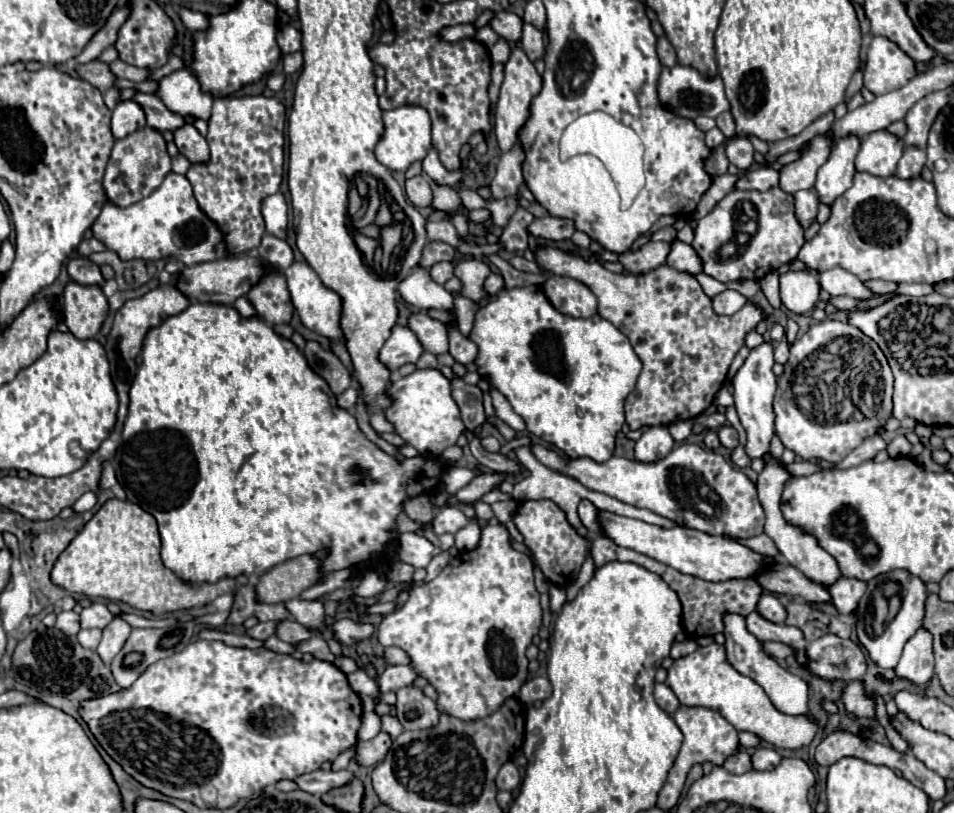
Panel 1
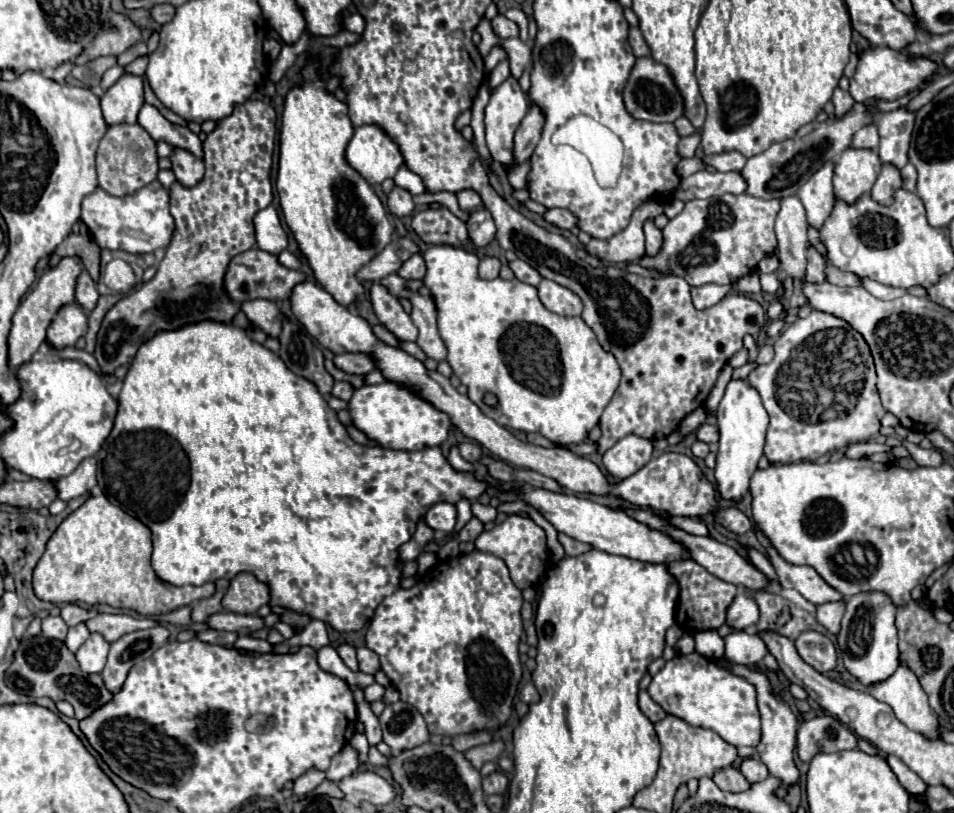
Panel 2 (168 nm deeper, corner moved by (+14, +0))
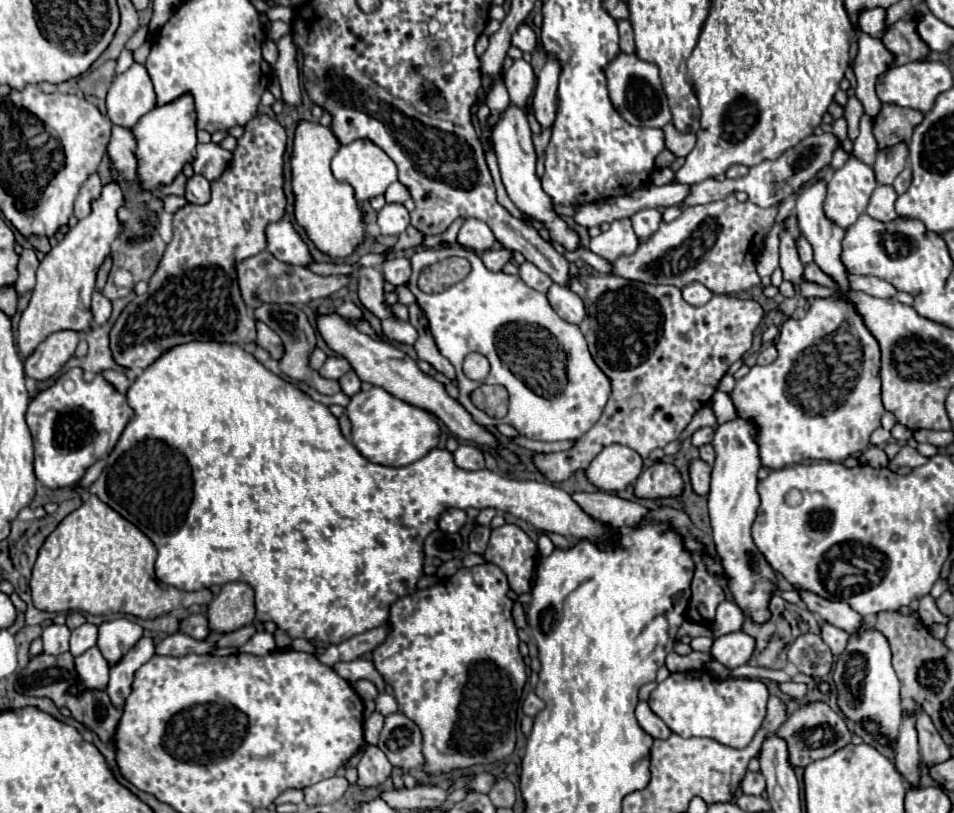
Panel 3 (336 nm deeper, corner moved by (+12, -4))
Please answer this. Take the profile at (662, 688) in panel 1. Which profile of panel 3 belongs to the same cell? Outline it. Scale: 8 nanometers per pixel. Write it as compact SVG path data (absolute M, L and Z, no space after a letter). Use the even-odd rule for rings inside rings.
M640 702L636 706L636 718L638 718L638 724L652 736L652 738L666 738L670 736L670 728L650 710L648 702Z

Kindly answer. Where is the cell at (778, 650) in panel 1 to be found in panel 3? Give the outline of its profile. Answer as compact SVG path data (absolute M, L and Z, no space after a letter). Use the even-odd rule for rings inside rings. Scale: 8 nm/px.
M734 632L734 634L724 634L714 640L712 646L712 658L722 662L728 668L738 668L742 664L748 664L752 652L754 652L754 638L748 636L746 632Z

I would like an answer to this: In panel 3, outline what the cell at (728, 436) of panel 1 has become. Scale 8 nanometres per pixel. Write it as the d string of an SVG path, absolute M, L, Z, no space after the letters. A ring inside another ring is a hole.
M700 428L692 434L692 446L700 448L704 444L710 444L712 438L714 438L714 428Z

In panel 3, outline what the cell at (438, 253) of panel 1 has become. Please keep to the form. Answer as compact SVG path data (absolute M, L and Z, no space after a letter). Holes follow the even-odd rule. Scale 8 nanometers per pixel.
M262 250L256 256L250 256L246 260L242 260L236 266L238 272L238 284L240 284L240 292L244 298L244 304L254 310L260 306L260 302L268 304L294 304L294 306L302 306L308 304L312 300L320 300L320 298L328 298L330 294L338 292L340 288L348 286L350 276L318 276L314 272L310 272L304 266L292 266L286 262L276 260L268 250Z

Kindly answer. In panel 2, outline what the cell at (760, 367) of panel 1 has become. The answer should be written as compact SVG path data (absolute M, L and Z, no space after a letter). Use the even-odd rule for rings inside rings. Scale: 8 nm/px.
M746 380L730 382L726 388L726 394L716 410L720 440L718 440L718 454L716 454L716 492L722 500L742 502L742 498L748 492L752 472L756 472L758 460L762 456L766 428L768 428L768 412L762 406L762 400L758 392L748 386Z

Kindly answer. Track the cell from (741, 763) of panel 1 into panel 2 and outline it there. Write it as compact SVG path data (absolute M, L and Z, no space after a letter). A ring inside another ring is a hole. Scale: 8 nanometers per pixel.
M728 766L728 768L718 770L716 776L714 776L714 782L724 792L744 792L744 790L750 788L748 780L734 766Z

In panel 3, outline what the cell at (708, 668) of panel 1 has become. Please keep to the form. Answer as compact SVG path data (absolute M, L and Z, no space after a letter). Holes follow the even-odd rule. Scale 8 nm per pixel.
M692 670L692 672L674 672L664 682L656 686L656 690L650 692L650 708L656 716L660 716L666 726L676 732L682 738L702 736L702 738L714 738L716 742L730 746L730 748L746 748L754 734L758 732L764 714L766 714L766 702L768 702L768 688L760 680L750 678L726 678L726 680L714 680L706 670Z

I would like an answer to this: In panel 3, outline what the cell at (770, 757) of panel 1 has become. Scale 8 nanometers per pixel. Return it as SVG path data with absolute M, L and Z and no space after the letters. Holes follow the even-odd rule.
M746 772L744 780L742 780L742 790L746 794L762 794L766 790L766 782L764 776L760 772Z

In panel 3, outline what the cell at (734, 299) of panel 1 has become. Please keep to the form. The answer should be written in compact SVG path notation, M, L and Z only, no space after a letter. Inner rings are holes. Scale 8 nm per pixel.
M690 284L690 288L682 288L682 296L692 306L704 306L714 294L704 284Z

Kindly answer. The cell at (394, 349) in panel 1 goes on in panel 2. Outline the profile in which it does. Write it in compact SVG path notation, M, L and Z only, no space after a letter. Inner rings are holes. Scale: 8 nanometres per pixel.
M340 354L340 356L334 356L334 364L342 372L354 374L354 376L364 376L370 370L374 370L374 362L366 354Z

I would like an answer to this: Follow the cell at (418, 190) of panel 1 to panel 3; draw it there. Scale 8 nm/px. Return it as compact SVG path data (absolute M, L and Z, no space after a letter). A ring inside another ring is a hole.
M386 204L378 212L378 226L386 236L398 236L410 224L410 212L404 204Z

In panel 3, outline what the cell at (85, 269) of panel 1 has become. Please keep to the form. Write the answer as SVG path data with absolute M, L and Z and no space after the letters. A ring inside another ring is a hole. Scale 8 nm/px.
M94 290L92 294L92 316L94 316L94 322L96 324L104 324L108 318L110 318L110 310L112 310L112 304L108 298L104 298L98 290Z

